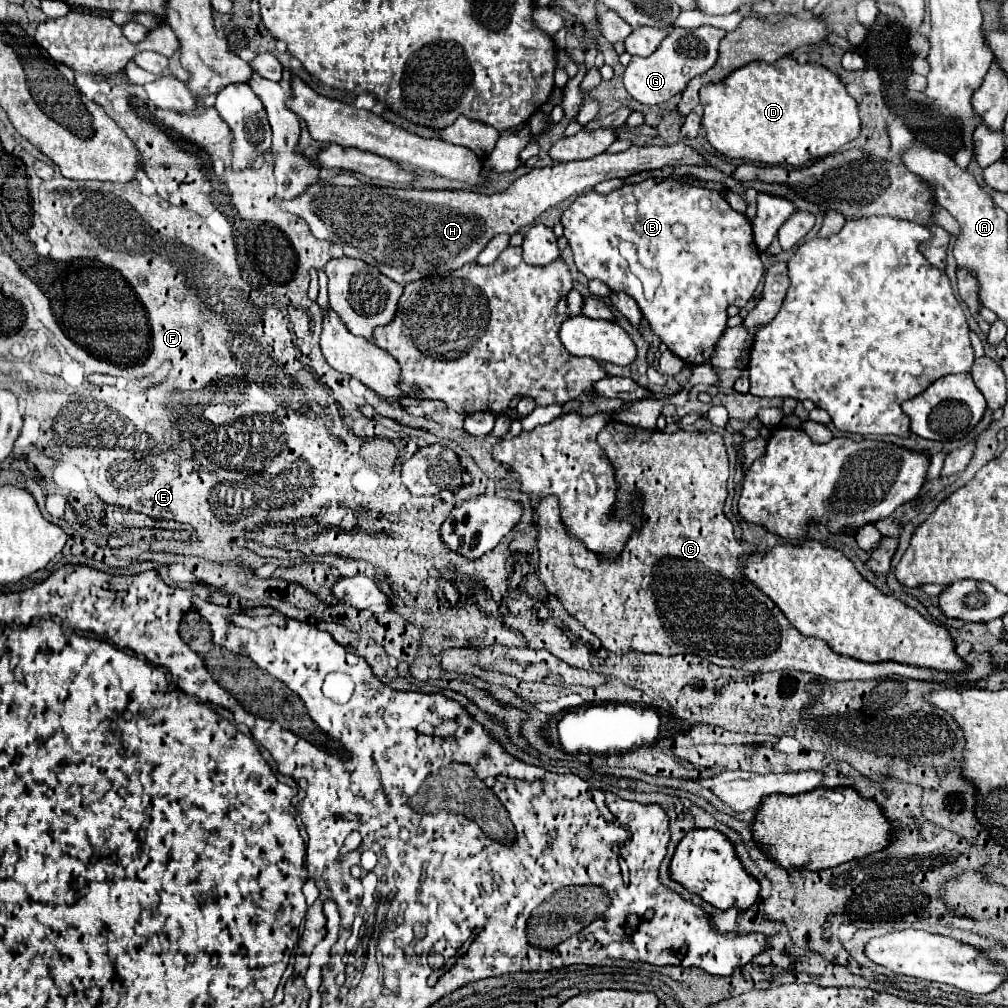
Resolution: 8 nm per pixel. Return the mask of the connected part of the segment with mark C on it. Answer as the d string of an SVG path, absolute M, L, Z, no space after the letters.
M609 422L603 426L603 430L597 436L599 446L609 454L609 460L615 468L615 478L621 486L619 496L617 496L617 514L629 514L629 502L631 498L635 498L635 490L637 494L641 494L643 498L643 528L635 530L633 536L629 538L629 542L625 544L623 554L619 556L619 560L611 562L611 560L599 560L597 554L589 552L579 540L567 536L565 526L561 524L559 518L559 508L557 508L557 498L543 498L539 502L539 506L535 508L535 524L539 528L539 536L537 536L537 548L539 548L539 580L545 584L547 592L551 596L555 596L565 610L577 618L591 634L595 634L603 648L613 652L613 654L627 654L631 650L635 652L645 652L645 654L661 654L661 656L675 656L675 654L695 654L711 664L717 666L725 666L725 668L743 668L743 670L751 670L751 672L773 672L773 670L801 670L801 672L809 672L809 674L817 674L817 676L825 676L827 680L871 680L871 678L891 678L891 676L905 676L905 678L913 678L913 680L921 680L921 682L949 682L949 680L957 680L957 682L973 682L979 684L983 682L983 678L993 670L993 656L989 652L979 654L979 652L971 652L965 656L965 662L969 664L969 668L963 674L947 674L947 672L937 672L937 670L927 670L927 668L917 668L917 666L903 666L899 662L879 662L879 664L869 664L869 662L859 662L853 658L845 658L841 654L835 654L833 650L829 650L829 646L825 646L825 642L811 638L811 636L803 636L801 632L797 632L793 626L789 626L789 620L781 614L781 610L753 584L745 578L743 568L741 568L741 558L747 558L755 552L755 544L749 542L739 542L733 536L733 524L727 520L727 516L723 514L723 504L727 498L727 478L729 478L729 456L727 456L727 448L723 442L723 436L717 432L687 432L681 430L681 434L659 434L659 432L651 432L651 430L643 430L637 426L627 426L621 422Z

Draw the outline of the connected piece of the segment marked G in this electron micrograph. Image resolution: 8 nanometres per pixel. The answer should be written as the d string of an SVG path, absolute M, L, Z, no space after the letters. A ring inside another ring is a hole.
M699 26L695 30L685 30L685 28L675 28L667 38L661 40L657 50L647 56L633 56L623 82L627 92L641 104L653 106L667 102L671 96L681 94L687 86L687 82L699 74L705 74L709 68L713 68L717 60L717 48L719 40L725 36L725 30L713 28L713 26Z

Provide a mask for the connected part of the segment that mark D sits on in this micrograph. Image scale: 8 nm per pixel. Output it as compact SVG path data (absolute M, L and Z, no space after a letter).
M791 56L779 58L773 64L751 62L717 84L701 88L701 104L705 108L703 128L709 144L723 156L743 158L761 164L789 164L801 166L809 160L829 156L843 144L857 138L861 130L859 110L855 100L847 94L839 76L819 64L799 64Z

